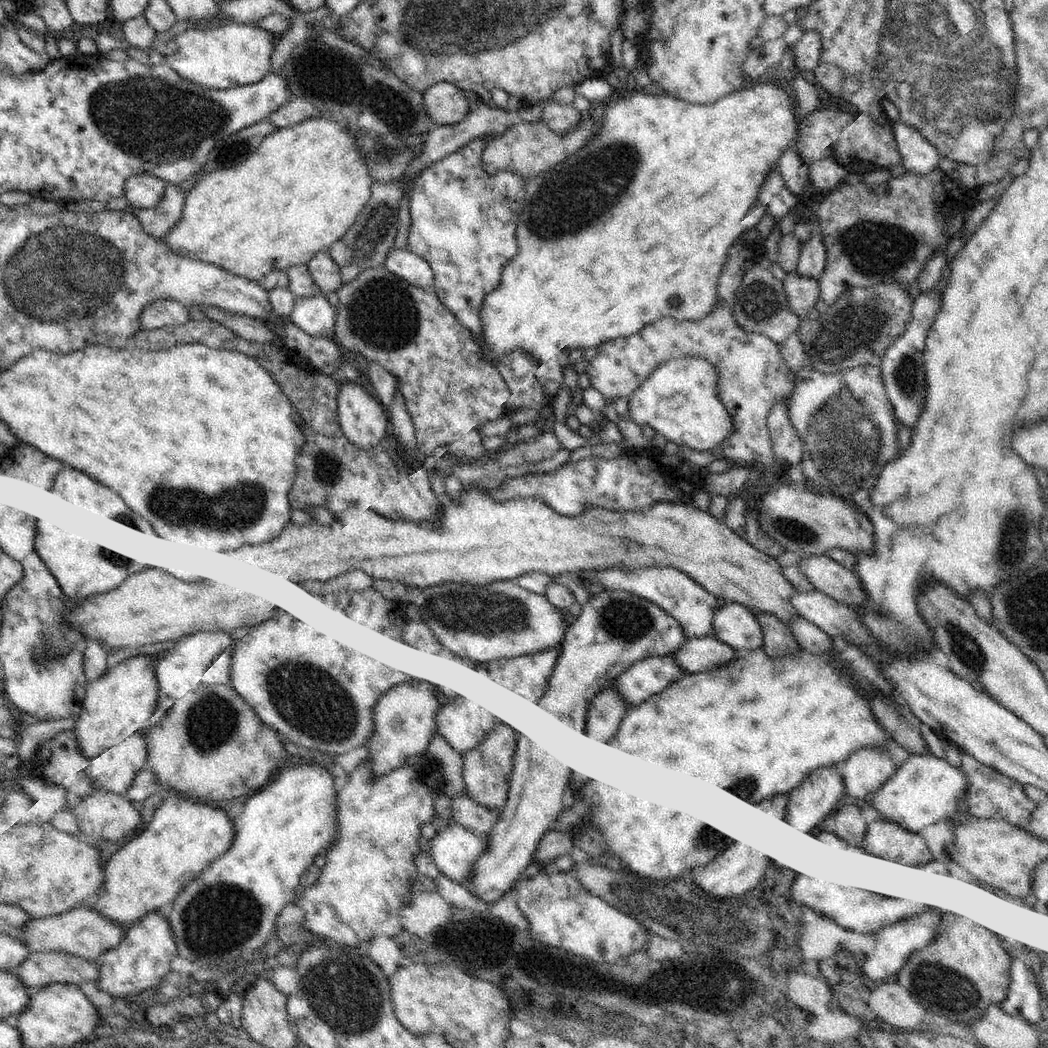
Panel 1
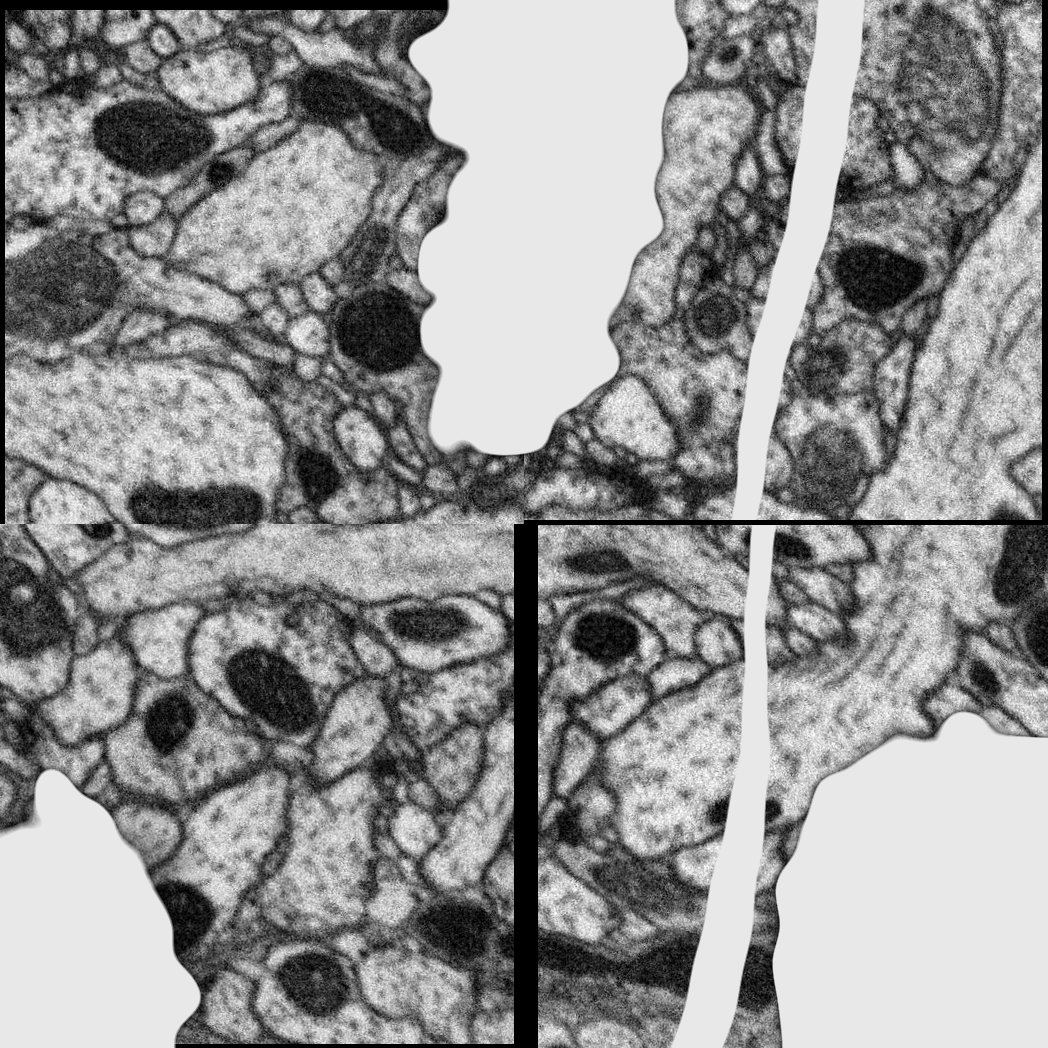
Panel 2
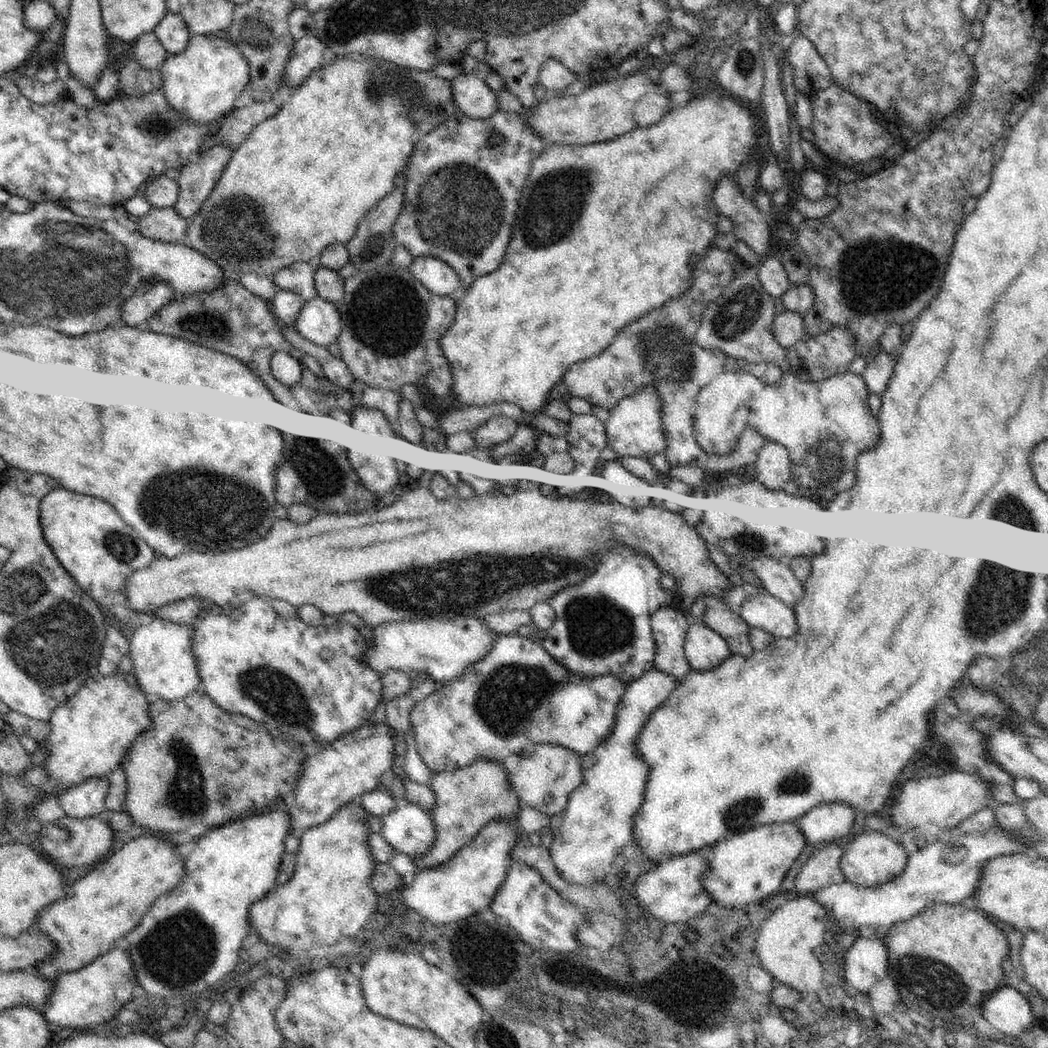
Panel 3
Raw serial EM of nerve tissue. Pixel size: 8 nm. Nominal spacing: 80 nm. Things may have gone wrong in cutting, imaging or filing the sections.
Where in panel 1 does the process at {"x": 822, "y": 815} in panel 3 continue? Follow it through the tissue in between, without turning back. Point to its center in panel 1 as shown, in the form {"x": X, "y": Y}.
{"x": 865, "y": 772}

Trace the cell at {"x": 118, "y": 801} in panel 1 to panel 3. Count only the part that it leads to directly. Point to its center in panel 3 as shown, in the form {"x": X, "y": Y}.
{"x": 72, "y": 842}

